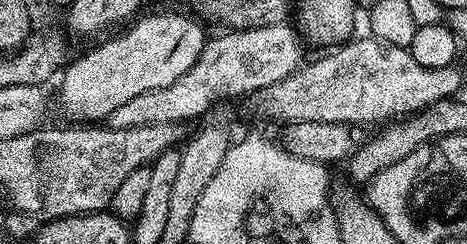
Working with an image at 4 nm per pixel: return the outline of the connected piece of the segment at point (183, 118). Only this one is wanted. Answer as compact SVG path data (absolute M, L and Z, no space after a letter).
M285 23L282 25L275 25L274 27L254 27L253 29L238 29L235 31L221 32L221 37L205 40L204 49L198 55L198 59L194 63L194 67L190 67L190 71L186 71L186 75L182 75L182 79L174 79L174 83L170 83L170 87L158 87L154 91L146 91L142 95L136 96L135 99L130 99L130 103L122 103L122 107L118 107L118 111L111 113L106 119L107 128L121 129L122 127L146 127L147 125L153 125L154 123L189 123L195 117L200 117L207 111L211 105L216 105L219 101L224 101L227 97L241 97L241 99L247 98L253 93L257 93L262 87L270 87L274 83L278 83L278 79L286 79L286 75L290 75L299 69L302 62L305 60L304 49L300 46L302 37L295 28L291 29L291 24Z

